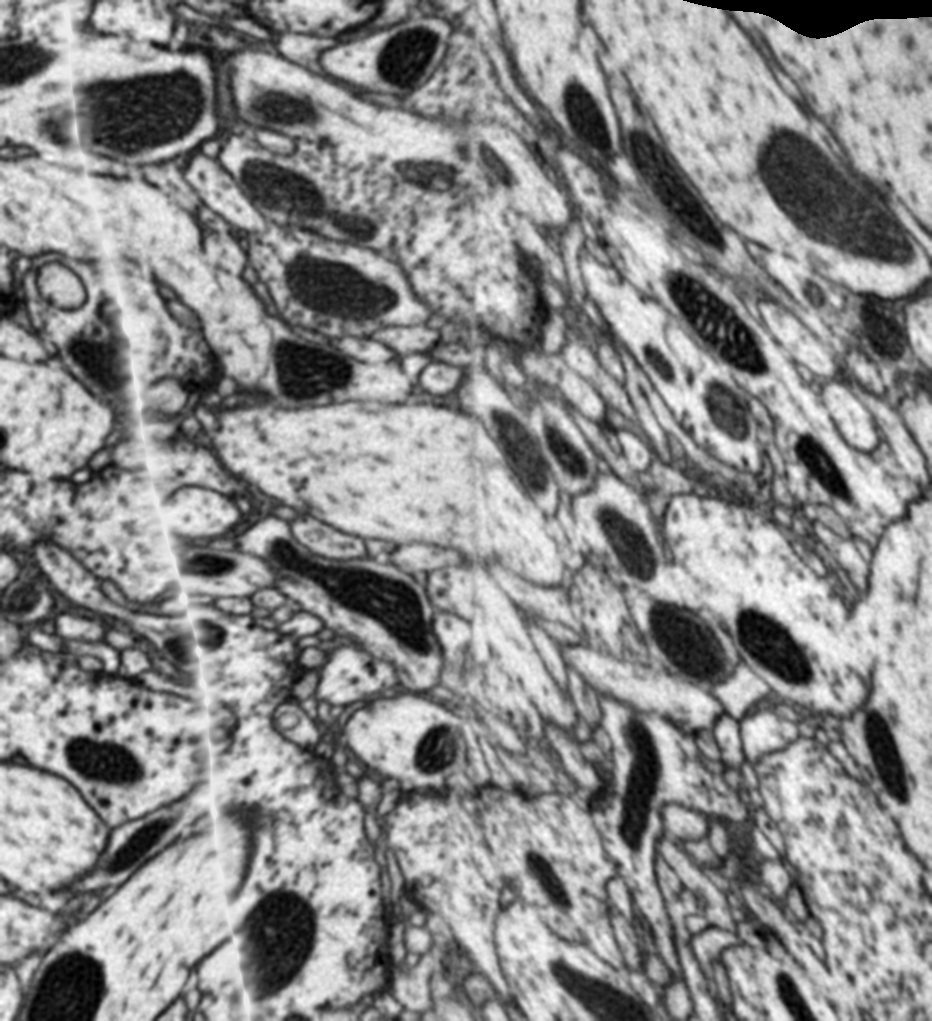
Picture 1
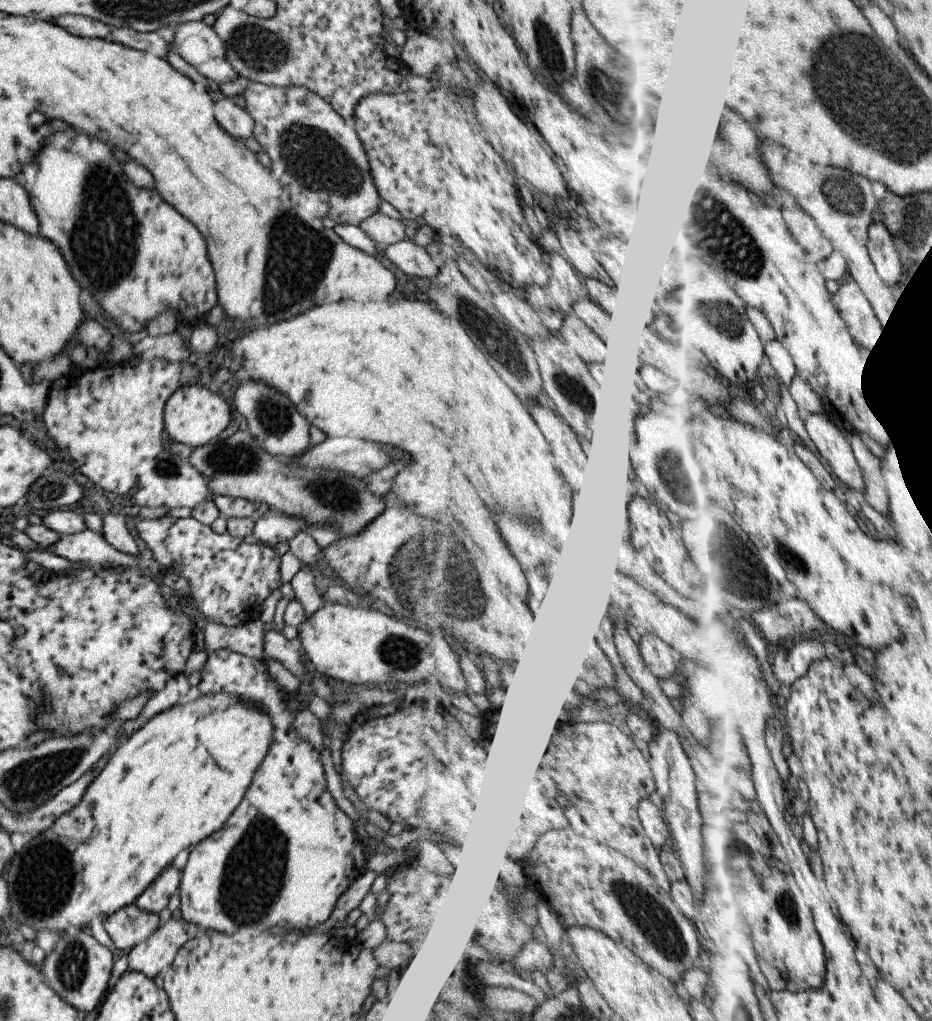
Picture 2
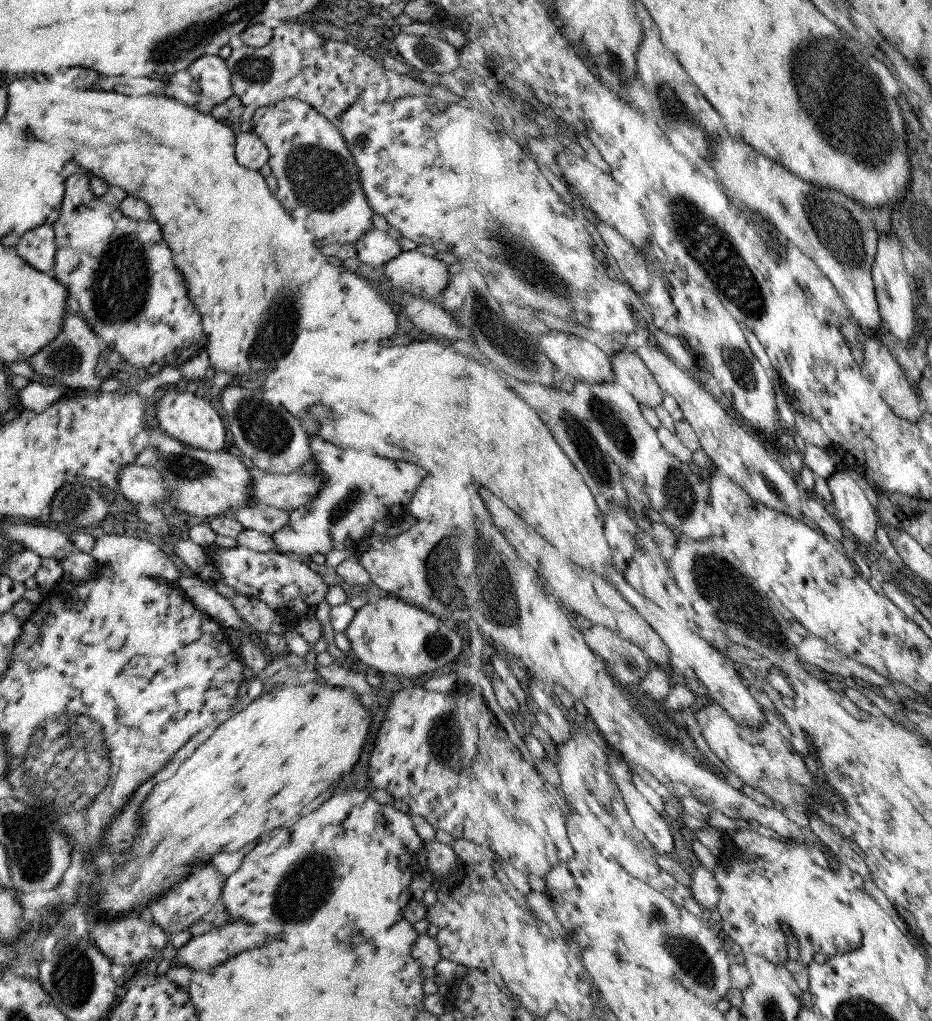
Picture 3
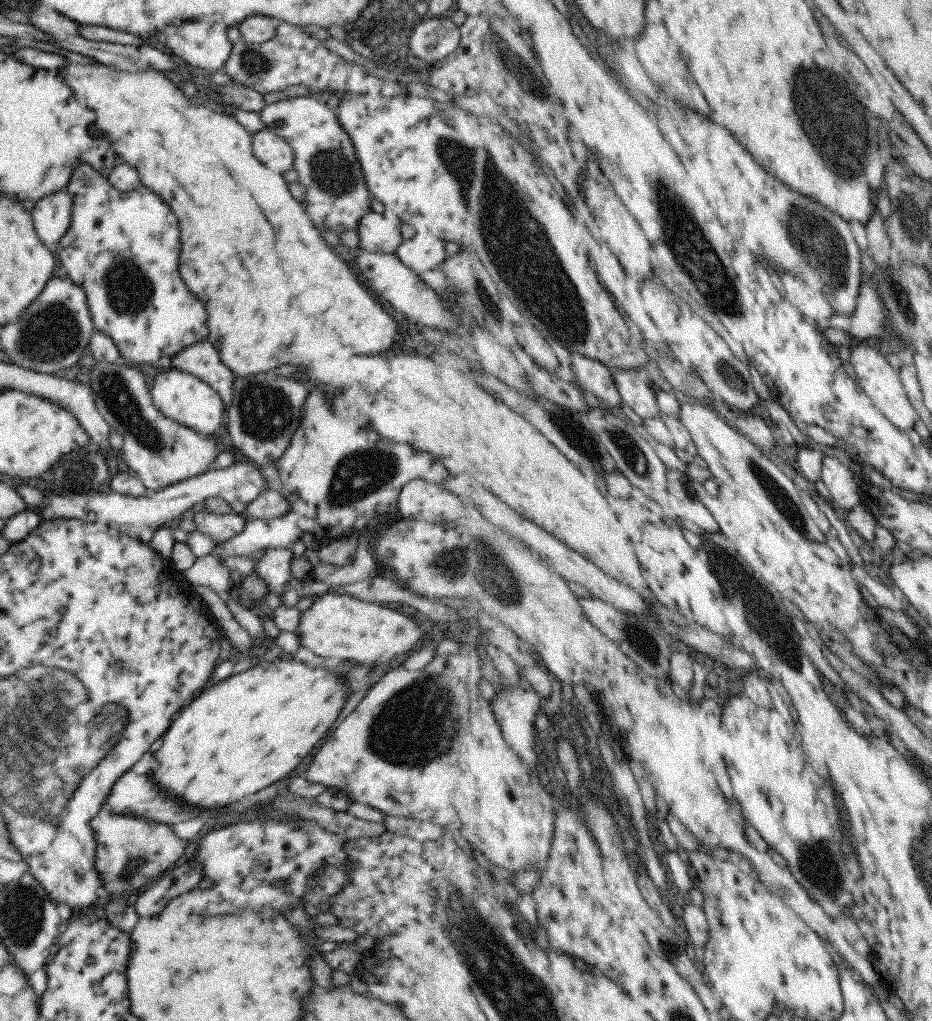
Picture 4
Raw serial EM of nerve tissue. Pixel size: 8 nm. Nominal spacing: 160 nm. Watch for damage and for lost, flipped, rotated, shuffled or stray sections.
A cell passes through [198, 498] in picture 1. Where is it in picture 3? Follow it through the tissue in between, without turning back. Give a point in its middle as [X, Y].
[188, 419]

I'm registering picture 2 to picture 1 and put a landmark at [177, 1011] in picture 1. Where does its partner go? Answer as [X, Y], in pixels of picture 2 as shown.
[161, 906]

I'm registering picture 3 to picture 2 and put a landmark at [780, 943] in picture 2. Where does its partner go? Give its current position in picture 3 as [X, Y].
[798, 916]

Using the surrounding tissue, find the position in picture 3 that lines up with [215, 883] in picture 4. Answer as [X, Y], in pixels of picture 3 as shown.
[271, 905]

